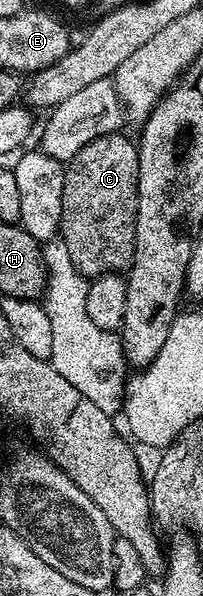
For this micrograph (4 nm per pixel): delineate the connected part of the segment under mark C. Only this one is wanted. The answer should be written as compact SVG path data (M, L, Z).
M124 132L103 134L82 148L67 163L62 188L59 237L85 278L127 271L136 251L138 220L138 160L140 151Z

